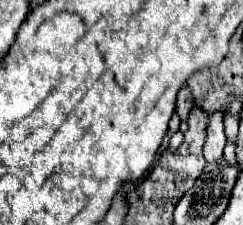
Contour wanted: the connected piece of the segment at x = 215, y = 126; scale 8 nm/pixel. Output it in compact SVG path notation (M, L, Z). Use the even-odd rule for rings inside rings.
M214 113L214 117L210 117L210 123L206 129L206 143L204 143L206 161L208 163L220 163L224 145L226 145L226 137L224 137L222 113Z

